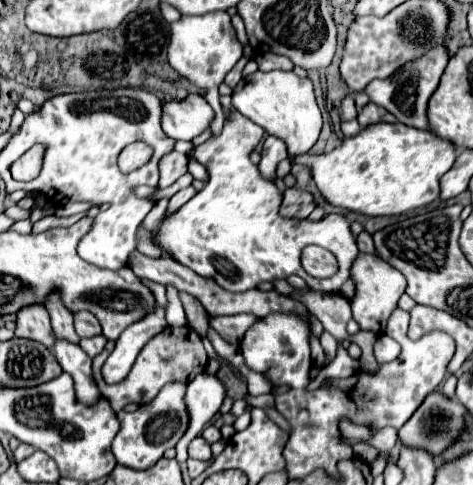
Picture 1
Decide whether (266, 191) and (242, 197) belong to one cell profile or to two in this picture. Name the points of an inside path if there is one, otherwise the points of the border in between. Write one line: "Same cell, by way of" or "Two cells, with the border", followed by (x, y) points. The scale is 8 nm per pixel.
Same cell, by way of (254, 197)

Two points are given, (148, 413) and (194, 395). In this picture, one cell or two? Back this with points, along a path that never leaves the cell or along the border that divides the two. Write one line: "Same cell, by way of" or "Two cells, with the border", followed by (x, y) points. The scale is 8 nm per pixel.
Two cells, with the border (175, 447), (179, 440), (183, 437), (183, 434), (185, 434), (188, 426), (188, 414), (185, 409), (183, 400), (184, 393), (186, 390), (186, 383)

